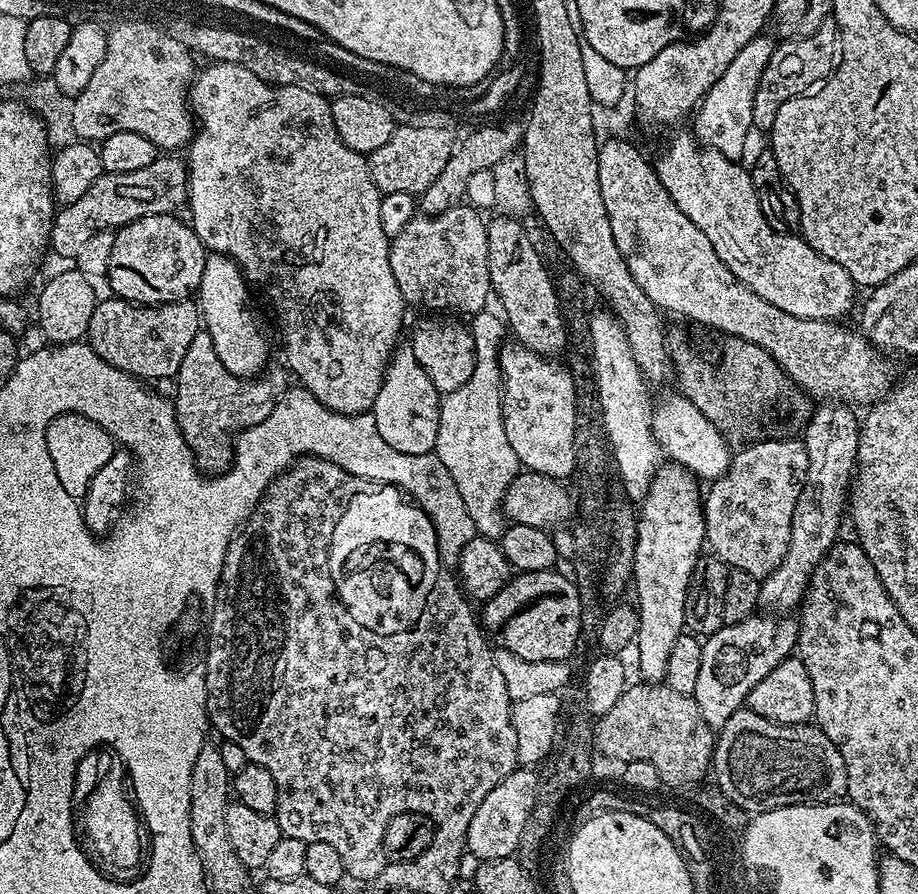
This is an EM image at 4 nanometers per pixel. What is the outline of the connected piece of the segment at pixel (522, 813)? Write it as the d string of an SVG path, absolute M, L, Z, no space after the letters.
M522 766L502 778L502 782L498 782L498 786L494 786L494 790L490 790L486 798L482 798L482 806L478 806L474 818L470 820L467 851L473 852L477 861L516 856L519 838L536 804L537 795L537 781L532 776L525 775Z

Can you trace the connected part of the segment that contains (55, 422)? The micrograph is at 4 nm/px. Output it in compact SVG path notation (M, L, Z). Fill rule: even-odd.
M64 412L55 416L46 430L46 448L50 460L54 463L55 474L66 494L77 500L83 499L94 475L110 460L116 451L115 439L88 416L76 412Z

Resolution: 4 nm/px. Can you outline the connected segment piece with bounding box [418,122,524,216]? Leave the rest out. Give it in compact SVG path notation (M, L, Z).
M488 124L485 128L480 128L477 132L472 132L464 140L464 145L457 147L452 153L452 157L446 162L446 166L442 166L442 174L438 174L438 178L434 178L434 182L430 182L430 186L426 186L424 192L419 193L418 208L425 216L437 216L451 208L457 208L459 204L465 203L466 200L466 182L470 182L470 174L478 174L478 170L493 166L498 163L507 161L512 156L511 152L521 147L524 139L524 124Z

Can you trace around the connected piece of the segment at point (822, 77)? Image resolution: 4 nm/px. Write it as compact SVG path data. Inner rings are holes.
M832 22L823 24L813 36L788 38L777 43L770 62L766 62L766 70L762 70L762 82L758 82L758 94L754 94L753 129L771 129L782 102L790 102L790 98L803 96L827 80L834 71L834 61L837 56L838 33L835 23Z

